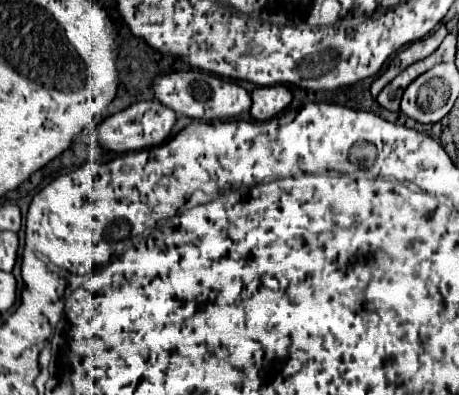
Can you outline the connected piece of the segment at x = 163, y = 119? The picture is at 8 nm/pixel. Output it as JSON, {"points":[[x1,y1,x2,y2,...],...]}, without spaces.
{"points":[[139,101,139,103,133,103,131,107,115,113,115,115,107,117,97,127,97,137,99,137,99,143,109,151,117,151,117,153,141,151,141,149,147,149,147,147,161,145,169,137,175,121,177,121,177,113,171,111,169,107,165,107,163,103,159,103,159,101]]}

